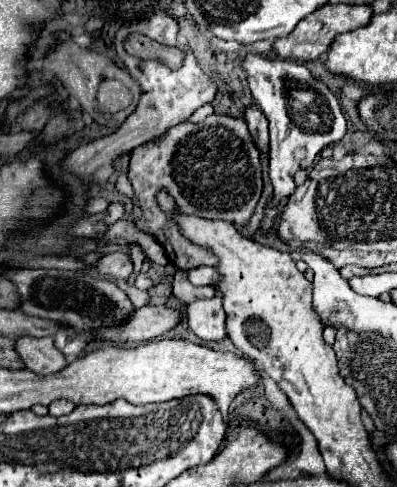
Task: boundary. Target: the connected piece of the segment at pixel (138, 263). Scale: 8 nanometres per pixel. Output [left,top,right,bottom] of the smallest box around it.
[127,243,144,285]

